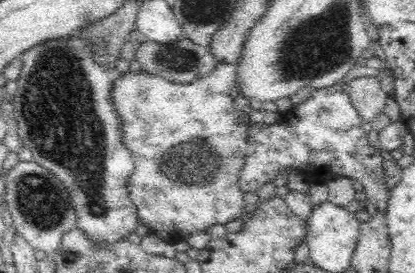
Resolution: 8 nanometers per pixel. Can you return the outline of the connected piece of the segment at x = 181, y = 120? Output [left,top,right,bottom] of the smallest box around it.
[111,62,252,244]

